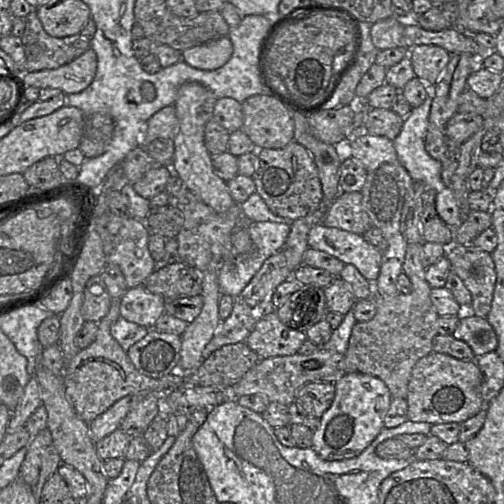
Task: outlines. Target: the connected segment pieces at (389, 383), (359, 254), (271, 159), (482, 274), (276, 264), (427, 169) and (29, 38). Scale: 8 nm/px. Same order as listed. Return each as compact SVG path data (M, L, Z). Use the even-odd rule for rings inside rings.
M423 243L408 244L403 263L403 273L410 279L412 291L409 294L398 294L397 296L374 296L376 314L366 322L356 322L352 328L348 341L348 347L344 353L344 373L368 374L382 380L389 389L392 398L406 398L408 383L412 369L416 362L433 352L432 341L438 334L437 314L430 298L432 288L425 278L425 269L421 263Z
M319 223L310 229L307 244L312 249L334 256L346 265L355 266L369 282L378 279L383 252L370 245L362 235Z
M297 142L282 149L258 149L259 165L252 175L258 193L272 213L290 221L314 212L324 199L318 168L309 151Z
M453 244L446 248L445 257L471 293L472 303L466 311L485 318L491 308L497 279L491 253L473 245Z
M279 251L269 257L244 290L234 298L233 309L230 316L220 323L212 339L203 350L204 360L222 346L244 343L255 324L268 312L275 312L272 309L272 297L276 288L281 283L289 280L294 271L295 270L289 269L289 262L287 262L284 252Z
M427 97L422 105L412 108L411 112L404 117L404 123L399 135L393 140L397 158L400 164L406 169L414 183L424 184L434 189L449 185L449 180L458 167L457 159L450 159L442 164L432 158L425 149L425 138L429 125L432 98Z
M34 8L25 18L25 30L20 37L23 43L26 60L24 62L24 73L45 69L59 68L82 55L91 48L90 41L80 34L57 38L50 36L43 28L38 18L36 8Z

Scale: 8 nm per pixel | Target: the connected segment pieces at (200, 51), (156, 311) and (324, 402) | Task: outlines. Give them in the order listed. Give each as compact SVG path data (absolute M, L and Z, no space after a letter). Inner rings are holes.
M228 36L182 51L183 60L201 70L215 70L223 66L232 56L233 45Z
M142 286L128 288L121 297L120 317L148 329L153 329L165 313L165 300Z
M333 382L307 383L298 389L295 403L301 406L309 416L320 418L331 406L334 396Z

